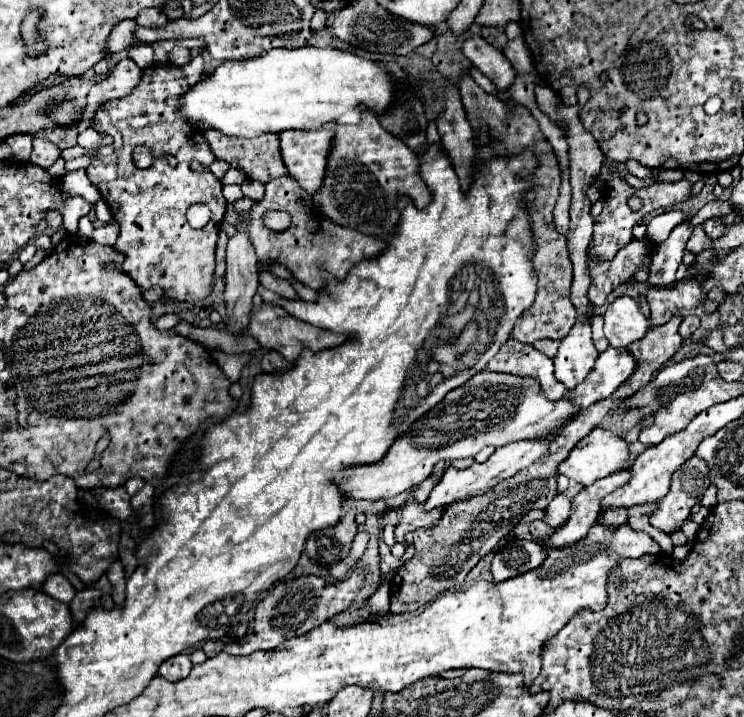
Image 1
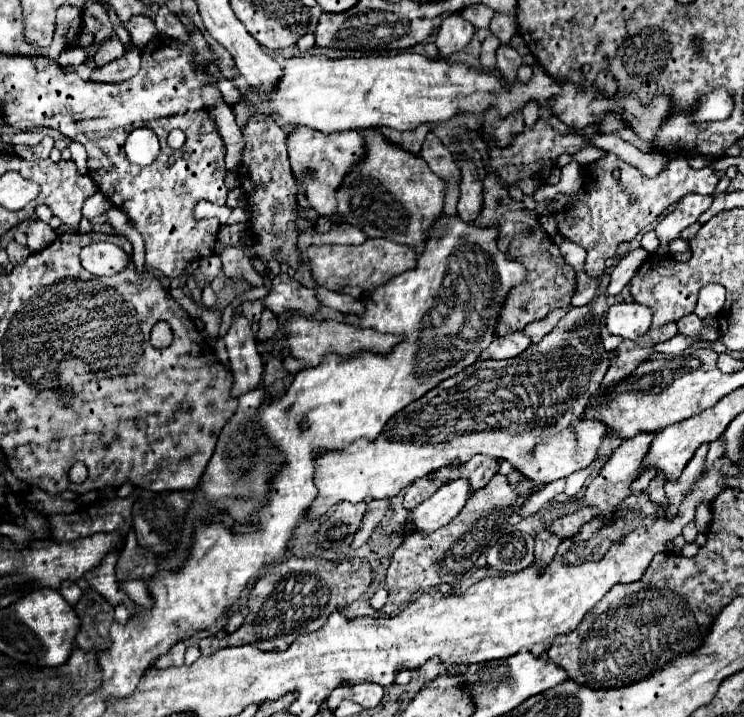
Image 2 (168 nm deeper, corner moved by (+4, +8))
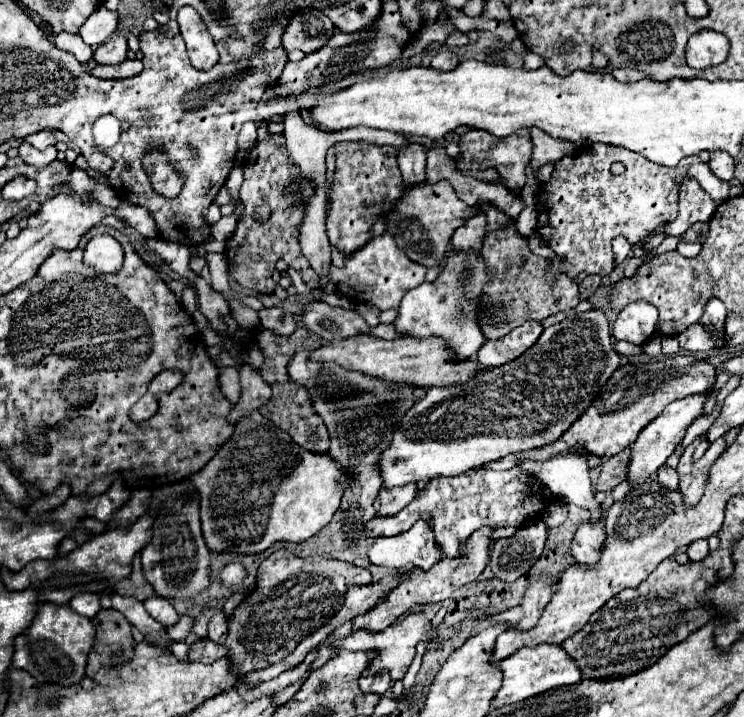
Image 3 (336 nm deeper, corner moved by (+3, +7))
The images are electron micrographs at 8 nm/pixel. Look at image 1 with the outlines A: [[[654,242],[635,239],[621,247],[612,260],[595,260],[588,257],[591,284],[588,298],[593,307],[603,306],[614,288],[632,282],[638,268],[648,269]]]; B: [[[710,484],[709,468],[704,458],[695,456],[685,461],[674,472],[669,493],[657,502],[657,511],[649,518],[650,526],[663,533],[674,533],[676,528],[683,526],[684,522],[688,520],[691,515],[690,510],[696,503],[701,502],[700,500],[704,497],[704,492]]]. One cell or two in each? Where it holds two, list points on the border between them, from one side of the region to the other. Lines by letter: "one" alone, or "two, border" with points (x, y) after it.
A: one
B: one

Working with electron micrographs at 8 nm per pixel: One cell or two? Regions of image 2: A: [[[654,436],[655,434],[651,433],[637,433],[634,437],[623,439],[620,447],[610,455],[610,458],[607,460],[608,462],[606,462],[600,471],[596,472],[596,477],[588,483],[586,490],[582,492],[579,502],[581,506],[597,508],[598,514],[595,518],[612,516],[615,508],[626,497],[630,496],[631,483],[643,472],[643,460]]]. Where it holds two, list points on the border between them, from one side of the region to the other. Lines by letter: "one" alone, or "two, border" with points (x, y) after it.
A: one

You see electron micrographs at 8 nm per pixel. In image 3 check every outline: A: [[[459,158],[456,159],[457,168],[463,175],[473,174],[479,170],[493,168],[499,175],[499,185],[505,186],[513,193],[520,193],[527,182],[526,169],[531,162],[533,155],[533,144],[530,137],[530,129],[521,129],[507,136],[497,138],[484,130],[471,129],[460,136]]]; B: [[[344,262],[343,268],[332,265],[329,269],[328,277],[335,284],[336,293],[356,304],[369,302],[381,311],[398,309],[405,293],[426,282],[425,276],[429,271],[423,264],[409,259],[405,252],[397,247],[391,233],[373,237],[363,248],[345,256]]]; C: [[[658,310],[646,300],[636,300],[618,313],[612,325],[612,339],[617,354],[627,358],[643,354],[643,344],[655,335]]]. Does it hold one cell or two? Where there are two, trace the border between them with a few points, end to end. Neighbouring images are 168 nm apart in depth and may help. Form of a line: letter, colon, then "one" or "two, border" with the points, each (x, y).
A: one
B: one
C: two, border (614, 341), (625, 340), (642, 345)

